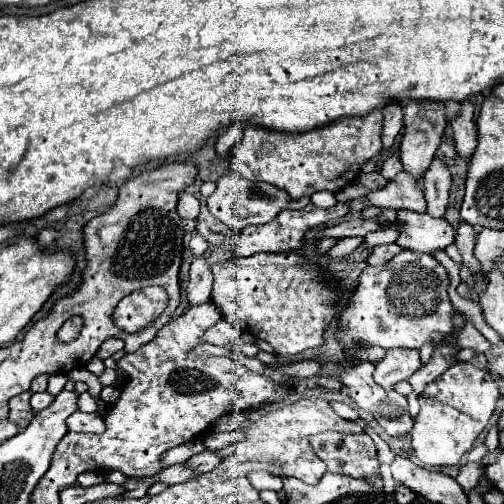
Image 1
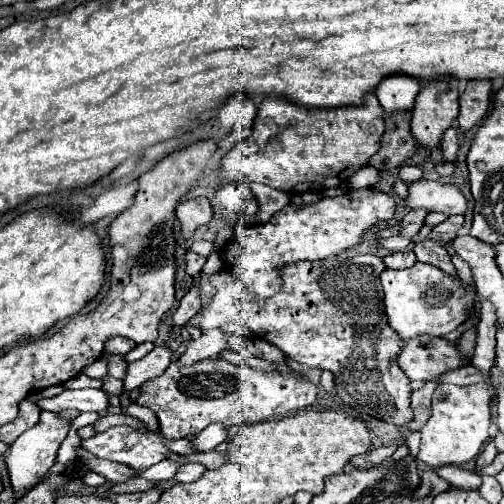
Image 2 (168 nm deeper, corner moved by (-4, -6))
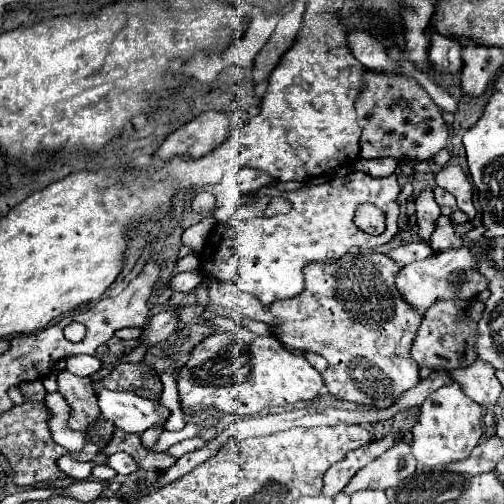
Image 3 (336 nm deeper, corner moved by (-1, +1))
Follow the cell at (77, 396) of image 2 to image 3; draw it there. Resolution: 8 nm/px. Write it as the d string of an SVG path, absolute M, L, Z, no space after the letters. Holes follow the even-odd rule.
M96 381L92 389L102 415L126 433L144 433L152 425L164 425L170 415L164 405L128 391L110 391L102 381Z

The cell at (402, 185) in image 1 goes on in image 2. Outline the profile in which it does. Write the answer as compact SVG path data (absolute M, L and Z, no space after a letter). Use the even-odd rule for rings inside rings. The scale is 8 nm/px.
M417 180L409 184L409 196L405 198L405 204L409 210L427 208L431 212L443 212L447 216L467 212L467 200L461 188L437 180Z

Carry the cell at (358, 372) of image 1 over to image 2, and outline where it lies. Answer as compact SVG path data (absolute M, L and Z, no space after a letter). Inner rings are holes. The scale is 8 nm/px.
M373 254L295 262L283 268L281 292L267 300L247 292L237 276L217 272L207 276L207 282L215 288L215 296L203 312L201 330L225 330L229 324L249 326L257 338L281 348L289 360L331 370L343 404L359 414L403 426L413 420L409 406L411 386L397 364L397 352L401 352L403 340L389 328L381 304L379 274L383 270L383 260Z

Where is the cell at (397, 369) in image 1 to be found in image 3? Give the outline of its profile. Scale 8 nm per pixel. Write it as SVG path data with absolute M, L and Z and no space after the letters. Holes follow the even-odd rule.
M476 299L466 301L442 301L432 305L418 327L418 333L412 343L410 357L418 367L430 367L430 369L458 369L468 367L476 361L476 339L478 339L478 321L482 315L484 303L478 303Z

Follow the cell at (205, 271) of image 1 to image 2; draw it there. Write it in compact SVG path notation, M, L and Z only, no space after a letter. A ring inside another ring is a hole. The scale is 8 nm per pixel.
M193 286L185 296L183 296L183 300L181 300L181 304L179 304L179 308L175 310L175 314L171 316L171 326L177 326L177 328L181 328L181 326L185 326L197 312L199 312L199 308L201 308L201 298L199 298L199 288L197 286Z

